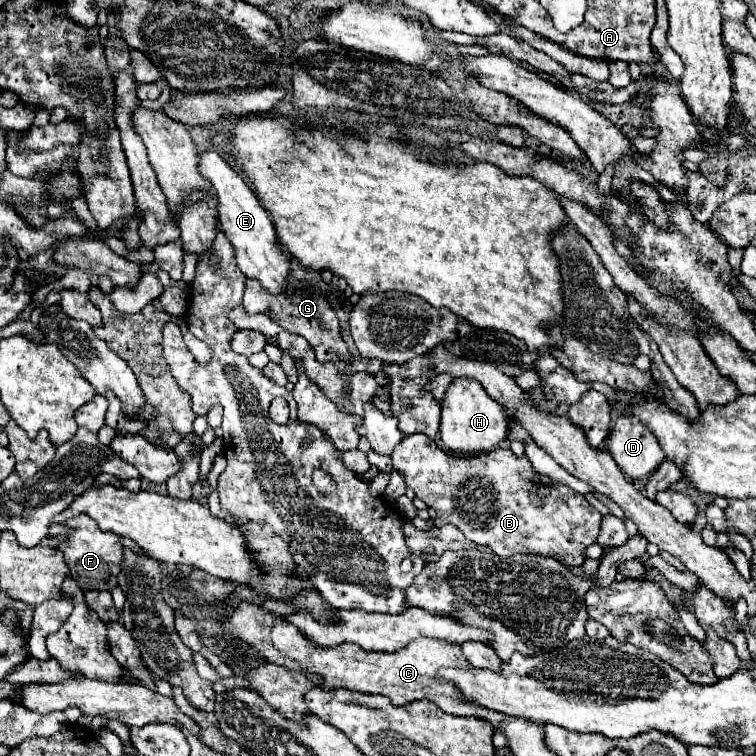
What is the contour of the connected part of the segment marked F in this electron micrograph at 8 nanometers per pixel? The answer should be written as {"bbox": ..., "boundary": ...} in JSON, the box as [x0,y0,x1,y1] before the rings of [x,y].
{"bbox":[60,514,122,590],"boundary":[[[78,514],[68,520],[64,520],[64,526],[68,528],[66,542],[60,544],[60,550],[64,554],[64,562],[70,570],[70,576],[78,582],[82,590],[110,590],[116,586],[116,578],[120,574],[120,562],[122,562],[122,550],[120,538],[112,532],[102,532],[96,522],[88,514]]]}

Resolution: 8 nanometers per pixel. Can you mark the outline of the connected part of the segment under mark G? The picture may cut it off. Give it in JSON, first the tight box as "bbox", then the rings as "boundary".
{"bbox":[242,280,354,378],"boundary":[[[246,280],[246,292],[244,292],[242,304],[246,306],[248,312],[262,312],[268,318],[272,318],[274,322],[278,322],[282,328],[304,336],[308,340],[308,344],[314,348],[316,360],[320,364],[334,364],[336,370],[340,374],[344,374],[346,378],[350,378],[354,374],[354,370],[352,370],[354,358],[352,358],[346,342],[340,336],[338,316],[334,312],[332,302],[328,300],[328,296],[320,288],[314,288],[308,282],[296,282],[296,284],[290,284],[286,292],[270,294],[256,280]]]}

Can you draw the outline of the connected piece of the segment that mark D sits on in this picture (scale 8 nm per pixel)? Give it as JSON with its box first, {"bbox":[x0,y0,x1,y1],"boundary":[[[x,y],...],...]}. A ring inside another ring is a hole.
{"bbox":[604,416,664,478],"boundary":[[[628,416],[616,420],[616,426],[604,442],[604,450],[612,454],[620,470],[630,478],[644,478],[664,462],[664,452],[656,436],[646,426],[632,424]]]}

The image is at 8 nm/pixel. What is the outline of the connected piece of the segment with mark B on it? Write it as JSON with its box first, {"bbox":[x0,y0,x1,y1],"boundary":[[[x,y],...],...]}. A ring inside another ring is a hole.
{"bbox":[392,434,602,566],"boundary":[[[410,434],[404,436],[402,442],[394,448],[392,462],[394,468],[404,474],[406,486],[412,488],[420,500],[436,510],[436,526],[458,526],[468,540],[490,546],[500,558],[508,558],[516,552],[534,552],[542,556],[554,556],[564,564],[580,566],[586,560],[584,548],[596,542],[596,536],[600,532],[602,514],[590,502],[586,502],[582,494],[576,494],[572,488],[536,474],[528,458],[514,456],[510,448],[496,448],[490,454],[470,458],[454,458],[442,452],[434,440],[424,438],[424,434]]]}

